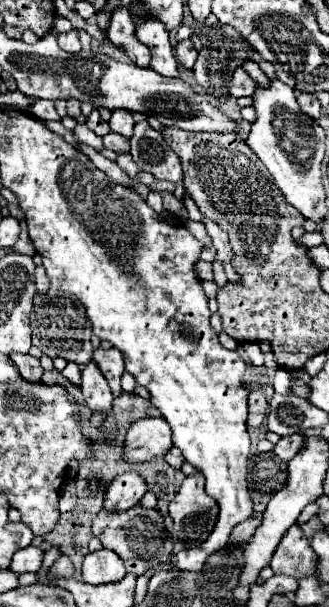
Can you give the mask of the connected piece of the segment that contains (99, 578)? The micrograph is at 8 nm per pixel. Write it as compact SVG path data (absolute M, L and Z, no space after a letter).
M112 550L90 552L82 562L82 580L88 584L110 584L120 582L126 576L126 568L118 554Z

